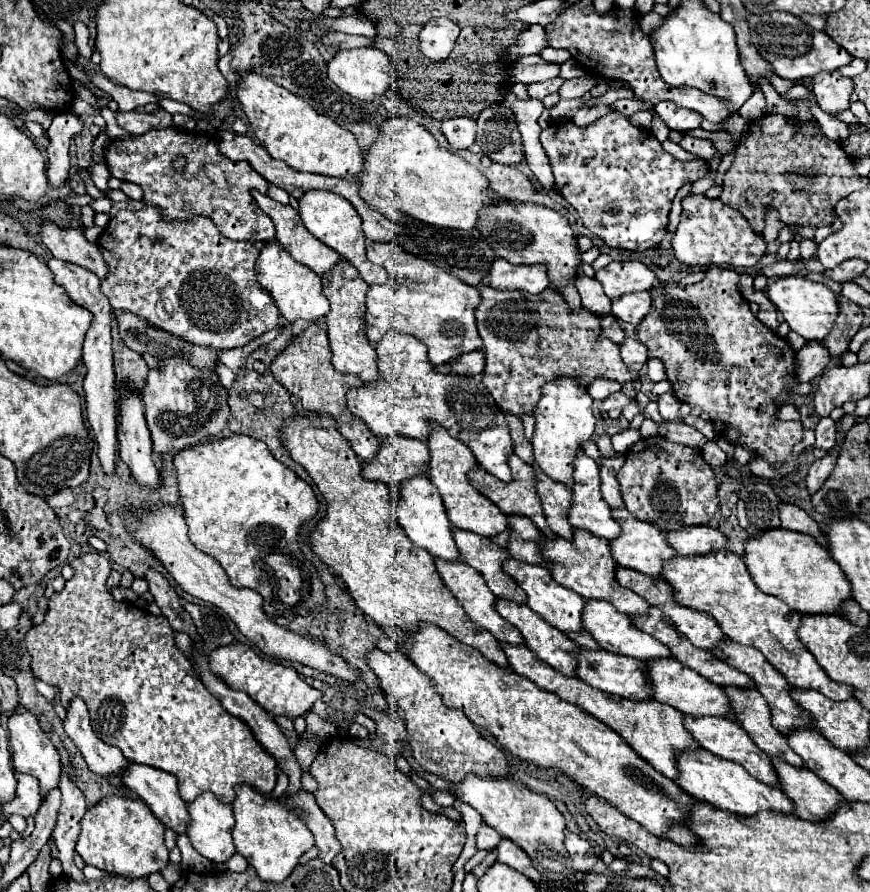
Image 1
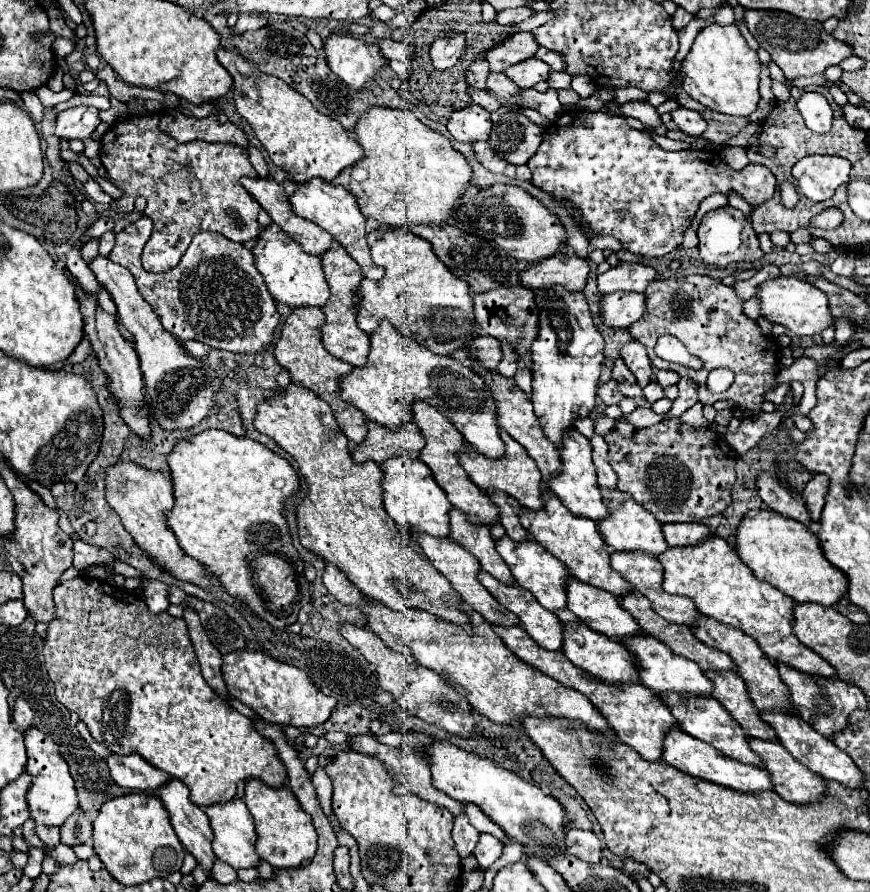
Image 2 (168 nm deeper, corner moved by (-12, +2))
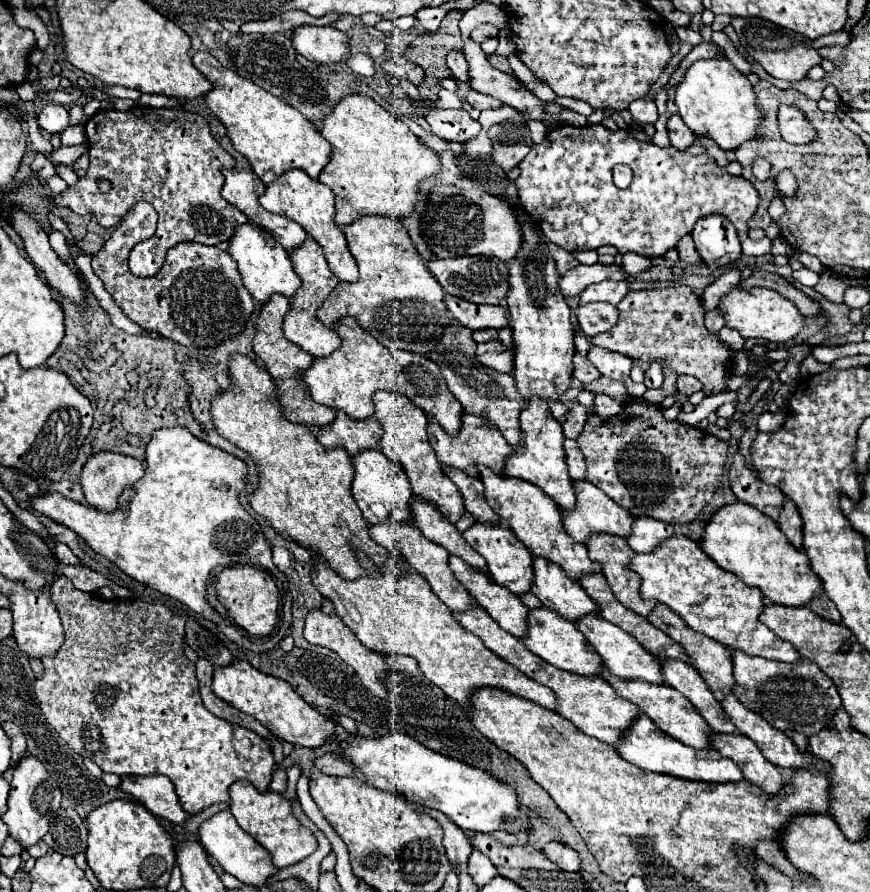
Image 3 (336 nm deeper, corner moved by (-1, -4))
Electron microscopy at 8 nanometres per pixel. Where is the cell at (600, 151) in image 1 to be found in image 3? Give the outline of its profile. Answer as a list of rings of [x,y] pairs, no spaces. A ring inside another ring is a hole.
[[[559,125],[547,133],[543,143],[533,145],[531,155],[523,159],[519,169],[521,175],[515,183],[525,211],[539,223],[545,237],[565,251],[579,253],[587,249],[597,249],[601,245],[613,245],[617,247],[619,253],[631,251],[647,259],[657,259],[665,251],[673,249],[681,237],[689,235],[699,217],[719,213],[735,225],[743,247],[743,255],[759,257],[771,253],[771,241],[753,241],[748,235],[747,221],[755,214],[759,204],[759,195],[755,187],[751,187],[751,183],[747,183],[743,177],[729,175],[709,155],[693,157],[689,153],[681,153],[673,148],[661,149],[651,140],[635,141],[623,129],[609,131],[603,125],[587,127]],[[617,163],[625,163],[633,171],[633,181],[627,189],[619,189],[613,185],[611,171],[613,165]]]

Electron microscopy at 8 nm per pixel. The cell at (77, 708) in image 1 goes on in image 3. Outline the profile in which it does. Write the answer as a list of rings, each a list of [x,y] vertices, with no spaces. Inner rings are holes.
[[[165,775],[123,779],[121,789],[143,803],[143,807],[147,807],[155,817],[163,817],[175,825],[183,825],[191,817],[181,809],[179,799]]]

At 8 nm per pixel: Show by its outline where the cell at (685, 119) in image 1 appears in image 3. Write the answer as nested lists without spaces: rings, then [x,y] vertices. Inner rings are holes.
[[[679,115],[669,117],[667,131],[669,131],[671,147],[677,151],[685,151],[687,147],[691,147],[695,143],[695,135],[691,135],[691,129],[685,127],[685,123],[679,119]]]

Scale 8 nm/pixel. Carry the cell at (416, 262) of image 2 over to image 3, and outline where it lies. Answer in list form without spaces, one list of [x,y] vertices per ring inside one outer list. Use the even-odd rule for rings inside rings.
[[[365,215],[353,221],[351,225],[345,225],[343,233],[345,233],[349,251],[357,261],[359,279],[355,283],[339,282],[329,293],[329,297],[323,301],[323,305],[317,309],[315,313],[317,319],[323,325],[331,327],[337,321],[337,317],[349,315],[387,349],[427,355],[427,351],[431,351],[431,347],[439,343],[439,335],[443,335],[443,327],[449,323],[449,315],[447,315],[447,309],[443,307],[443,289],[439,287],[437,279],[427,271],[421,255],[417,251],[411,251],[415,247],[411,245],[407,231],[401,227],[397,219],[381,217],[381,215]]]

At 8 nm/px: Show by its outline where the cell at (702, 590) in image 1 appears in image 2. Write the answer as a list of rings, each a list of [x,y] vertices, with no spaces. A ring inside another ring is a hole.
[[[710,537],[702,545],[694,547],[670,547],[658,559],[664,567],[662,589],[670,595],[684,595],[694,601],[700,613],[720,623],[732,625],[758,641],[762,651],[774,663],[790,665],[792,669],[808,675],[832,679],[834,667],[828,665],[818,653],[802,645],[794,635],[794,599],[774,589],[770,583],[762,583],[754,577],[752,569],[744,565],[734,547],[720,537]]]

